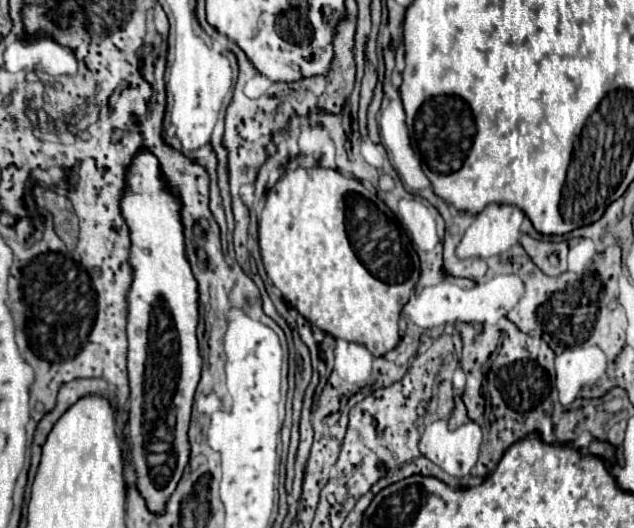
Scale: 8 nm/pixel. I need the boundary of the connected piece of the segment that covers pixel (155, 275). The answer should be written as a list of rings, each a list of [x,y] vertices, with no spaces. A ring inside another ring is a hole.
[[[142,149],[126,175],[128,187],[122,199],[122,215],[130,227],[130,263],[134,269],[134,281],[128,293],[128,377],[130,377],[130,455],[138,475],[138,489],[146,499],[150,511],[164,511],[164,505],[182,471],[188,463],[188,423],[194,401],[194,391],[200,381],[202,357],[198,353],[196,325],[198,325],[198,291],[190,263],[184,255],[184,235],[180,223],[180,203],[174,193],[168,191],[156,157]]]

